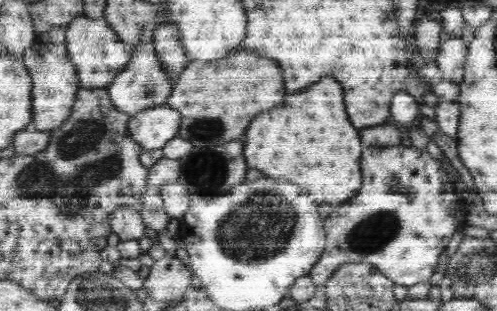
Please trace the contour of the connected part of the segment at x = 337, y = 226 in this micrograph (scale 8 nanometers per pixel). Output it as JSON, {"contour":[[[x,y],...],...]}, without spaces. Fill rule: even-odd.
{"contour":[[[407,141],[392,148],[370,146],[364,149],[362,177],[364,183],[358,197],[334,207],[334,211],[324,221],[327,235],[325,252],[310,271],[311,280],[319,288],[323,288],[339,266],[348,262],[361,262],[374,266],[394,284],[411,286],[428,282],[434,275],[440,254],[447,249],[452,235],[465,225],[465,216],[453,211],[458,203],[454,195],[458,193],[457,184],[448,178],[441,163],[431,157],[426,148],[416,148]],[[390,177],[398,180],[394,189],[386,182]]]}

